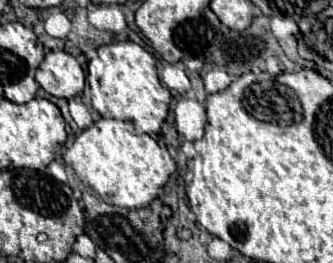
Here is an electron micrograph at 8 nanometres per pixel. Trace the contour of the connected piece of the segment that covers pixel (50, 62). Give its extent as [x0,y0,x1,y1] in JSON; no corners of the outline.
[36,52,84,98]

